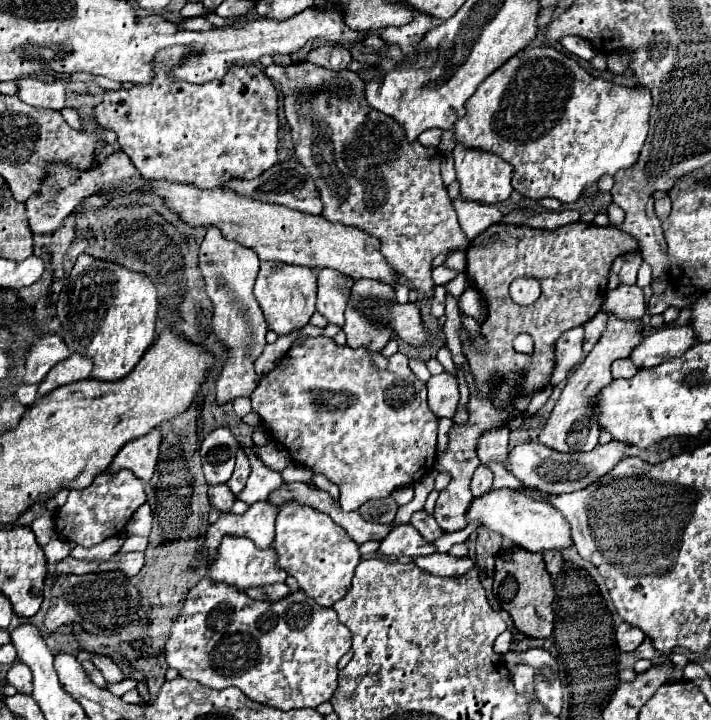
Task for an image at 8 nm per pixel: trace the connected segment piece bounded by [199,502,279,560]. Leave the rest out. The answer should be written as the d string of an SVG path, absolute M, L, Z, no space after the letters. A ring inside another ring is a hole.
M255 502L243 516L221 512L217 522L209 524L199 556L205 560L213 560L217 556L217 548L223 536L247 536L259 548L269 548L275 538L277 512L277 506L267 502Z

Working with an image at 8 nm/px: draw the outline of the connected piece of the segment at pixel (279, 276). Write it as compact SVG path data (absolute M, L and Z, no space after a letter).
M261 262L261 270L255 282L255 298L265 314L269 328L275 334L291 334L293 330L303 328L315 312L317 296L317 276L311 268L291 266L283 262Z

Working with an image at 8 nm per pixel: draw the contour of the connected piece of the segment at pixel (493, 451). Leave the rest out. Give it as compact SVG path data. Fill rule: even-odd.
M507 424L495 426L487 432L483 432L483 436L479 438L477 454L485 466L489 462L503 464L503 460L507 458L507 452L509 452L509 428L507 428Z

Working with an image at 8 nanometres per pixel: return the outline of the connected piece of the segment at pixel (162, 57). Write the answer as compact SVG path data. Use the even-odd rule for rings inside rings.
M169 46L155 54L153 80L149 84L139 84L129 90L105 92L103 102L93 110L95 122L117 134L121 150L131 158L141 176L165 178L165 180L187 180L189 184L199 184L199 188L221 186L227 180L253 180L265 170L277 164L277 110L279 96L271 78L263 74L257 64L233 64L221 80L211 80L203 84L191 84L183 80L173 80L173 68L185 60L189 54L187 46Z

